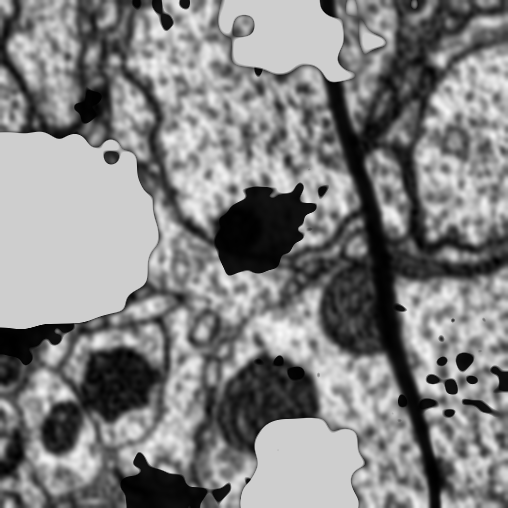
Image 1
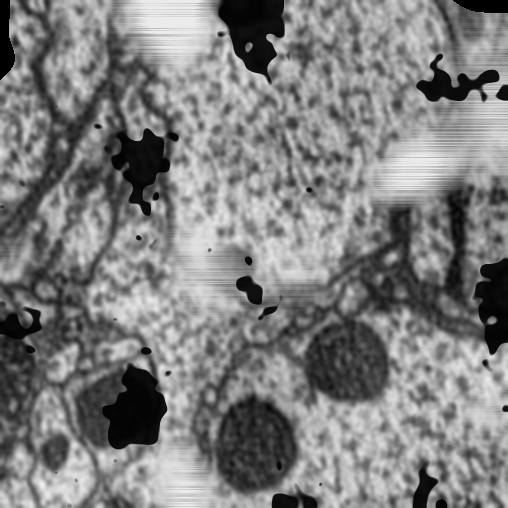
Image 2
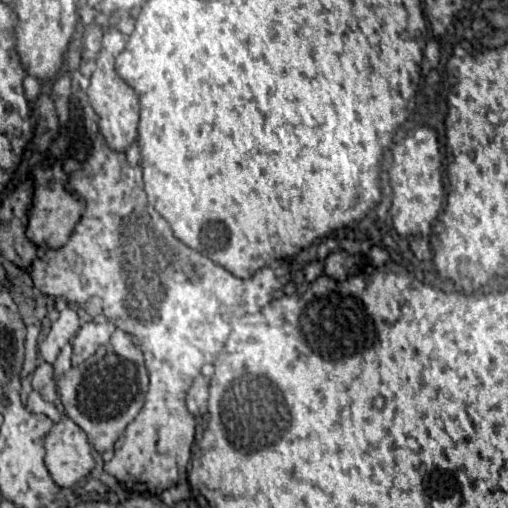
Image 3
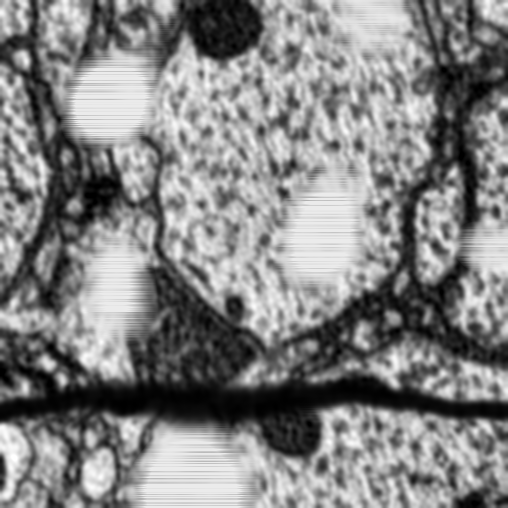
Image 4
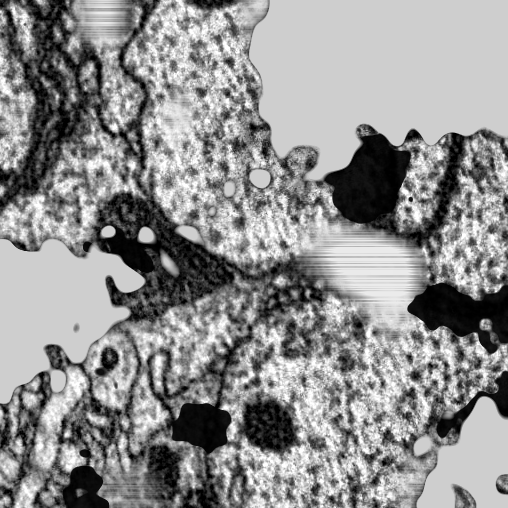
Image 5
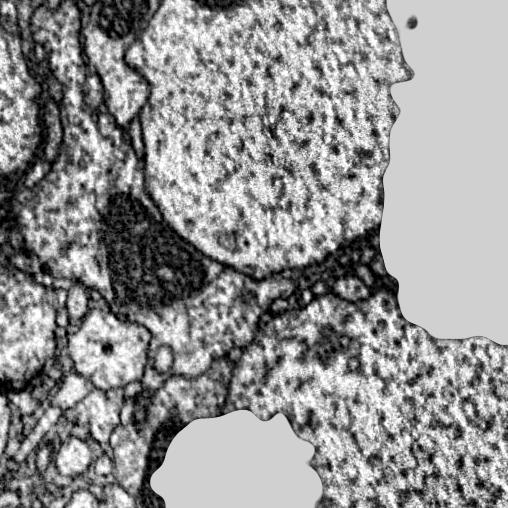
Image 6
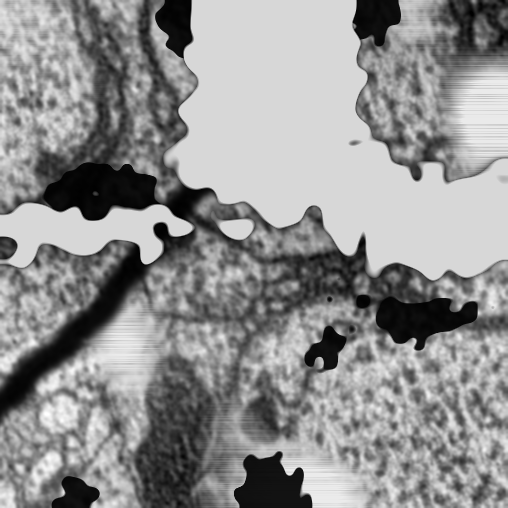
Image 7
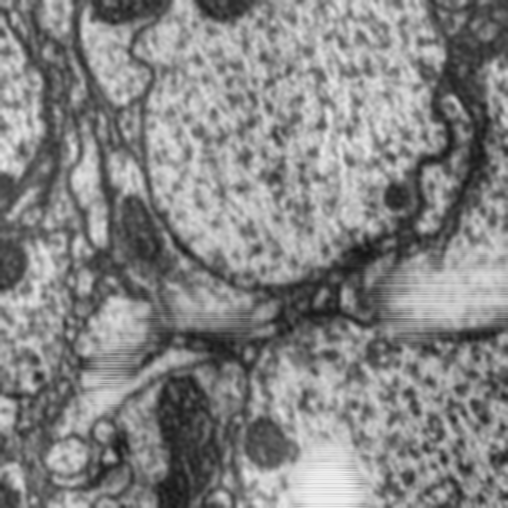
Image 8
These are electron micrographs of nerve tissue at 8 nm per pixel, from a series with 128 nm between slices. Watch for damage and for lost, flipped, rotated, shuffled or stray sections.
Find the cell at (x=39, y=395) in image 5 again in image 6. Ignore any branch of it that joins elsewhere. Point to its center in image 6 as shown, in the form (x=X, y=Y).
(x=24, y=399)

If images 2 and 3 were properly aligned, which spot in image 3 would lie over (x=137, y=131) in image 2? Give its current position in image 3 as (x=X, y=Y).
(x=110, y=105)

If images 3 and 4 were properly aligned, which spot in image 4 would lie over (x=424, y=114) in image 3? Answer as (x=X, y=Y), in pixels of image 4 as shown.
(x=442, y=164)

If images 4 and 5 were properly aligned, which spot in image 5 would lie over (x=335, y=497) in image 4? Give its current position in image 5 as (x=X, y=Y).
(x=306, y=481)

